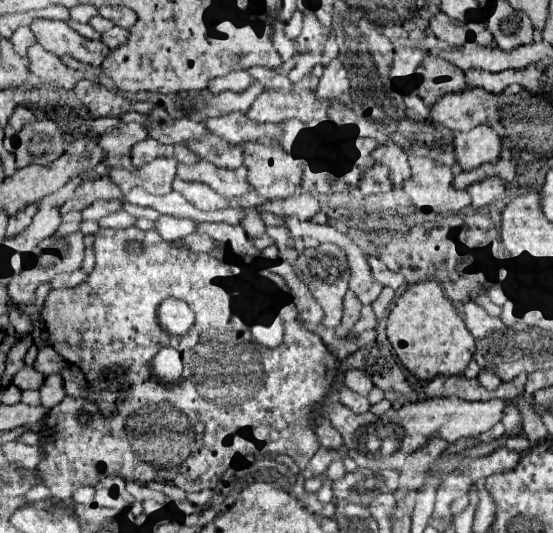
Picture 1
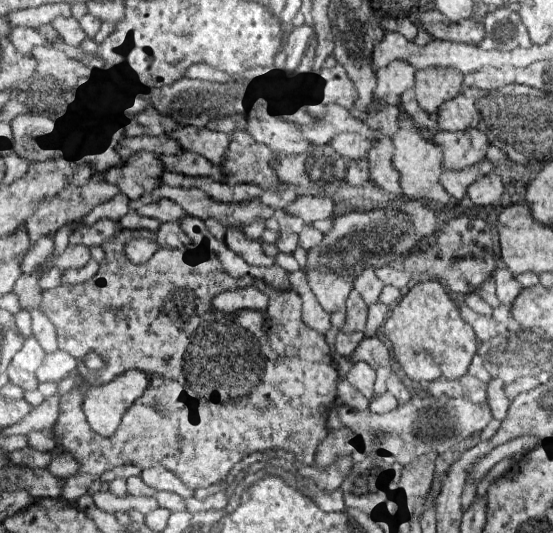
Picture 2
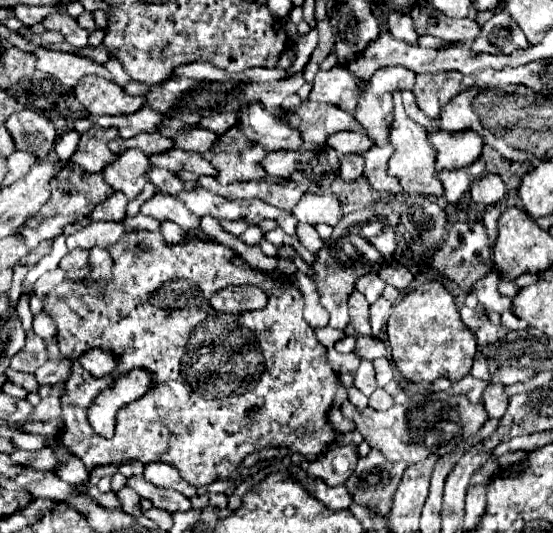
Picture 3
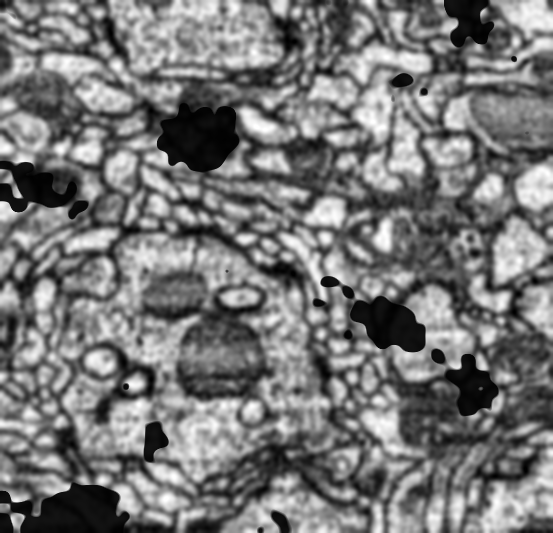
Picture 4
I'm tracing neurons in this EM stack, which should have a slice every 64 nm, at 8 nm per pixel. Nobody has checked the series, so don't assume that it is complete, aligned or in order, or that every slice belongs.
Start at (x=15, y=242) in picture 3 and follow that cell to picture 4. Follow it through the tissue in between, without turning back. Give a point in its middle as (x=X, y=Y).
(x=0, y=265)

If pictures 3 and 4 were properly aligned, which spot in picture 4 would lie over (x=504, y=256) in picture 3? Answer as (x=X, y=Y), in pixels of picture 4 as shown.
(x=504, y=256)

